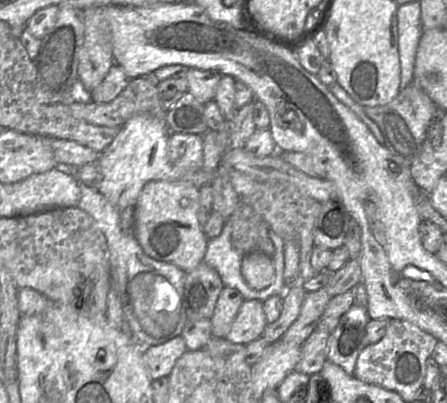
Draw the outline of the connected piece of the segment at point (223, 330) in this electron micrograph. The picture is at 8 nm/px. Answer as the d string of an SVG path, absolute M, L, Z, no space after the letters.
M224 286L218 296L213 316L210 319L213 338L226 338L243 301L239 291Z

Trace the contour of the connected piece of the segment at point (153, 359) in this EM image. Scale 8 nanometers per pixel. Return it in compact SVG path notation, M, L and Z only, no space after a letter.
M181 335L143 349L143 362L152 380L169 377L177 360L187 351Z

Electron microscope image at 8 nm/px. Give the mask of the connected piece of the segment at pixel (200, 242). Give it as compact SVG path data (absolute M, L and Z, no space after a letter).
M153 180L143 187L135 205L133 234L150 257L173 264L185 272L204 262L208 239L198 219L198 187L188 181Z

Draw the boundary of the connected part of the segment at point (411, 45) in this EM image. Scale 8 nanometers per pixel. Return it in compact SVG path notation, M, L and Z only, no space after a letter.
M420 1L398 6L398 52L401 69L399 91L413 82L415 54L423 33L420 16Z

